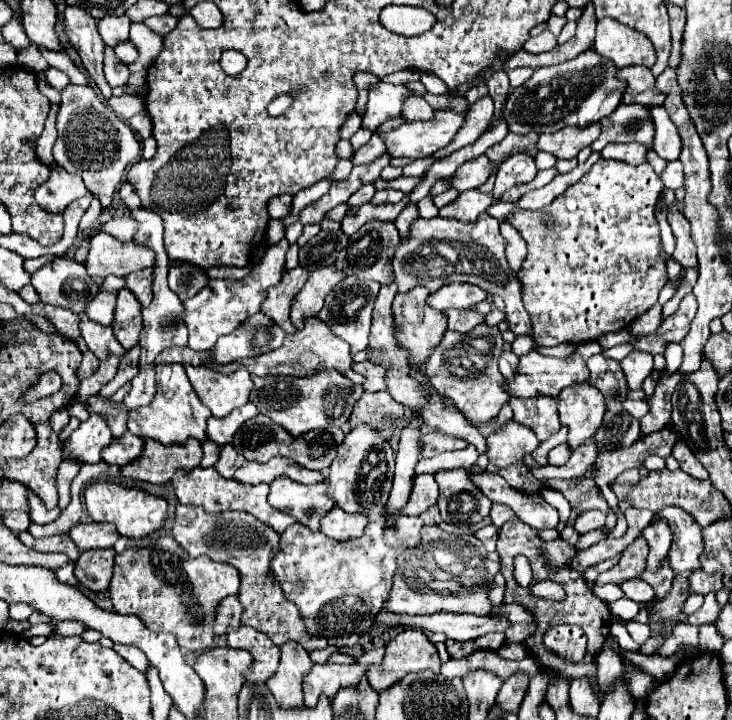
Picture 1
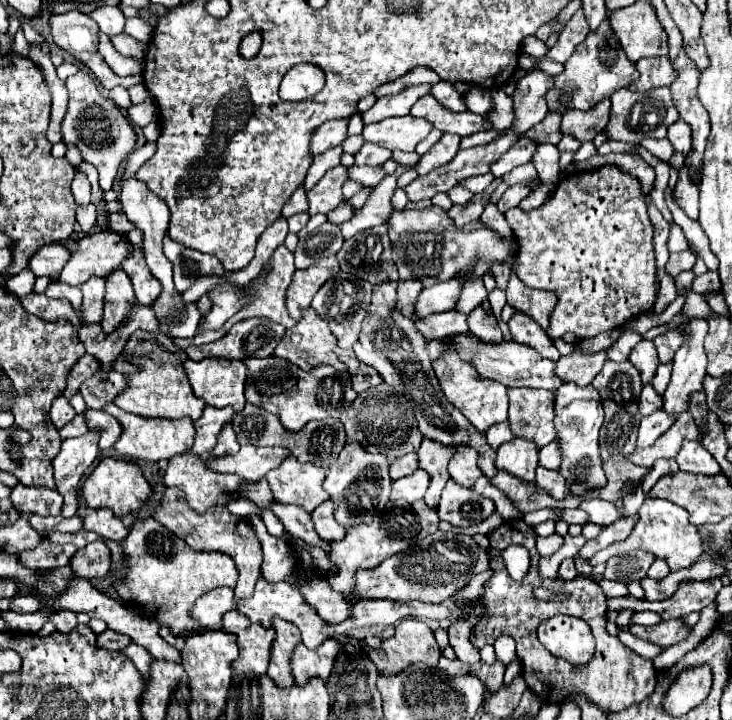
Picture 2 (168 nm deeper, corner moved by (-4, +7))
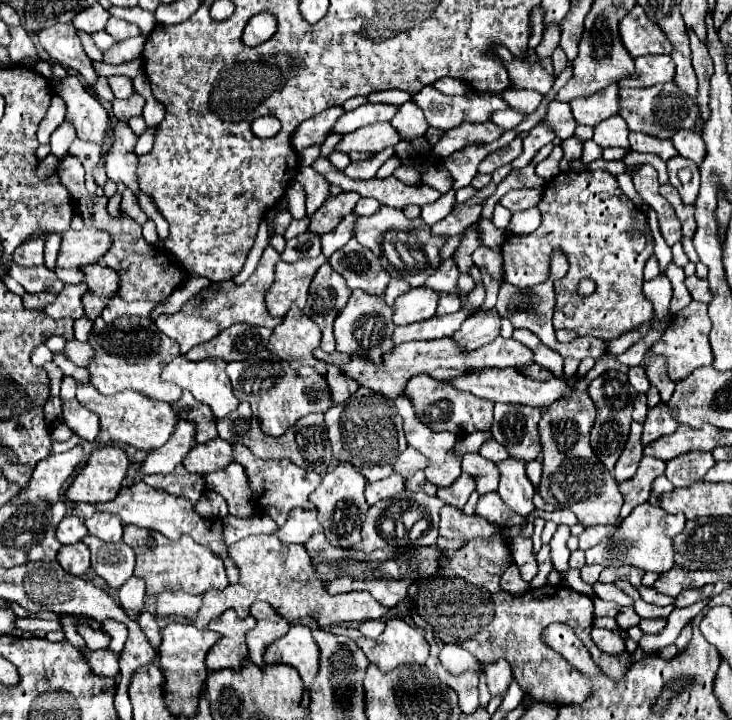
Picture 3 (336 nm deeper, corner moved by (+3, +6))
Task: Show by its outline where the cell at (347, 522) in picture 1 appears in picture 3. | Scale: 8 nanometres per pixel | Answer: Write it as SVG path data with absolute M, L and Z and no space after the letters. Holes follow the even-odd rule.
M297 507L293 513L289 513L289 521L275 535L287 543L307 543L317 531L321 531L317 511Z

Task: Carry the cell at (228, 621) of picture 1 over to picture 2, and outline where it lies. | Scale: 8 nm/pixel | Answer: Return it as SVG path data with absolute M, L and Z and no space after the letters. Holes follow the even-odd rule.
M216 588L196 600L192 608L192 618L198 620L202 628L212 628L222 622L222 616L228 610L236 610L232 588Z

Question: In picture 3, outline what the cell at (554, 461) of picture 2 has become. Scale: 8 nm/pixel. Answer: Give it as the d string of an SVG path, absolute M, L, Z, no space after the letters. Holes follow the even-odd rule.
M533 459L527 463L527 477L531 479L533 485L539 485L541 479L541 471L543 471L543 463L539 459Z

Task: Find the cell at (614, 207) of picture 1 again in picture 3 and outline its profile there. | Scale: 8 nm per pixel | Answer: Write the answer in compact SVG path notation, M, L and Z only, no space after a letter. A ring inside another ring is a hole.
M563 171L557 177L553 177L545 189L543 197L539 201L541 211L541 225L537 231L527 235L507 235L505 243L501 247L503 253L503 271L505 281L513 283L517 287L533 287L535 283L543 283L551 275L551 253L555 249L561 249L569 261L567 275L555 281L555 315L553 315L553 327L555 329L569 329L577 335L593 335L601 339L615 339L621 333L629 329L637 329L645 321L653 321L653 305L643 295L643 267L647 259L653 255L653 237L651 229L647 225L647 217L635 209L633 203L629 203L619 185L615 175L607 171ZM581 279L593 279L597 289L583 297L577 293Z

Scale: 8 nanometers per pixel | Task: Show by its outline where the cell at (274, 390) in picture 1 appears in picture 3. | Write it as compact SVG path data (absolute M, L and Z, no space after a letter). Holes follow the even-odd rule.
M279 357L251 359L227 365L227 375L233 385L233 393L239 401L249 401L253 413L259 417L261 429L267 435L281 437L295 421L309 413L325 413L331 409L331 389L327 379L313 367L291 369L287 361Z

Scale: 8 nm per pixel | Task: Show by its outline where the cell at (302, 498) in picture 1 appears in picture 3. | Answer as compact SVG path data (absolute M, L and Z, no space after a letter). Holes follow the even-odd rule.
M235 445L235 457L233 459L237 463L241 463L245 467L245 471L249 473L249 483L251 483L251 489L253 489L253 495L255 495L257 503L261 505L259 507L261 513L269 515L279 527L285 525L289 513L295 507L305 507L305 509L315 507L309 501L309 493L321 483L321 477L315 471L301 469L299 465L295 465L289 459L259 459L243 445Z

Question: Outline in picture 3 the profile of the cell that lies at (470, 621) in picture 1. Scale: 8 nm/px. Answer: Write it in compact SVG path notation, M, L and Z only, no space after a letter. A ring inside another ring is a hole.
M249 535L229 547L229 557L239 567L239 583L229 585L223 591L207 591L205 605L201 605L201 617L197 617L199 627L207 627L211 619L221 617L227 609L235 609L239 619L251 615L251 605L255 601L269 603L277 615L281 615L289 625L299 623L303 617L315 619L319 629L327 629L341 623L363 623L369 619L383 619L389 607L383 607L369 591L353 591L331 597L325 593L325 583L317 579L315 567L307 549L295 543L283 543L275 535Z

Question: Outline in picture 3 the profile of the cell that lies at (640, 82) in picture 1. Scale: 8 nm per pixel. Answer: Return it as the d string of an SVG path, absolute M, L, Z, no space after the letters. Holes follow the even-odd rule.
M645 55L635 59L635 73L629 77L629 87L653 87L673 81L675 65L671 55Z

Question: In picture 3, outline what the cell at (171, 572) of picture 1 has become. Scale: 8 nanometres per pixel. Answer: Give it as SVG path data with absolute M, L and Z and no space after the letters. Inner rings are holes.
M125 525L123 541L137 555L135 577L145 581L149 597L157 597L163 591L177 591L177 589L191 593L191 595L201 595L201 593L207 593L209 589L225 589L229 585L221 557L215 555L205 545L197 545L191 537L169 541L165 535L153 529Z

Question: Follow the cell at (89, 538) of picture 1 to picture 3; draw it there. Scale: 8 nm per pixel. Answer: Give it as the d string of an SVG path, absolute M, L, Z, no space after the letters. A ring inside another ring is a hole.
M97 511L93 517L85 519L85 527L89 529L89 535L95 535L107 543L109 541L121 541L121 537L123 537L121 519L113 513Z

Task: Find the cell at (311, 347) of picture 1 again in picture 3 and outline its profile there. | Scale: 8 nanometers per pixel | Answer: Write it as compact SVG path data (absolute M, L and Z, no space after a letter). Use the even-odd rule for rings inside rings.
M291 305L283 319L269 339L269 351L295 365L310 365L325 375L327 363L313 357L313 351L321 345L321 329L297 305Z

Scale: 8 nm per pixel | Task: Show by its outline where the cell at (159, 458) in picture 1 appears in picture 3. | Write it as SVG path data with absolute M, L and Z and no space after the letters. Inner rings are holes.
M87 383L87 385L77 385L77 401L99 417L101 433L97 441L101 445L125 443L135 449L153 451L159 449L173 435L175 425L179 421L171 405L165 405L161 401L149 401L145 395L137 391L125 391L125 393L115 393L113 397L101 397L101 393L97 393L97 389L93 389L91 383Z

